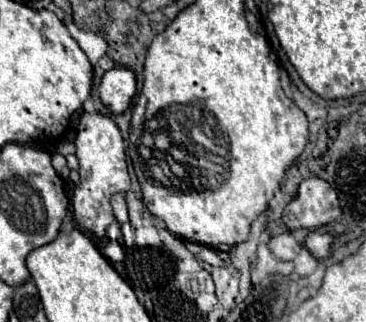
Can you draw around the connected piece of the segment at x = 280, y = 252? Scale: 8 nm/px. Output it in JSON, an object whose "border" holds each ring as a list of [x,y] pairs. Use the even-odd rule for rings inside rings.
{"border":[[[279,234],[267,242],[269,250],[279,258],[279,260],[295,260],[295,256],[301,252],[301,242],[293,234]]]}

